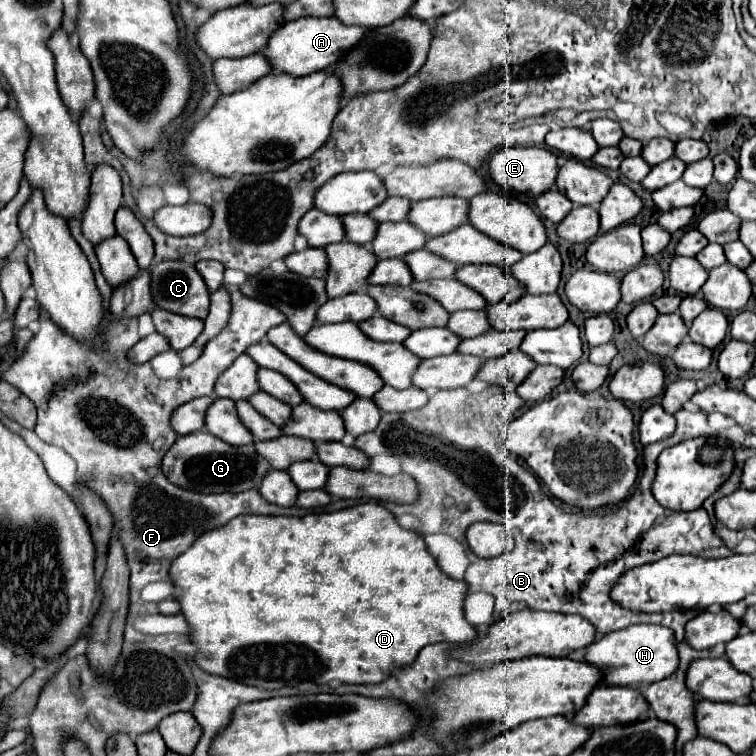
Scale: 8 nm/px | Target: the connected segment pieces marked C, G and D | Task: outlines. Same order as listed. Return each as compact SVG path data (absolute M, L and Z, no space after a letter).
M164 260L150 268L150 276L152 276L152 300L158 308L174 312L174 314L182 314L182 316L200 318L200 320L204 320L208 316L210 292L194 266L188 266L180 260L176 260L176 262Z
M204 430L178 436L162 460L162 472L166 478L174 486L192 492L244 492L250 488L260 488L260 480L268 470L268 460L256 456L252 444L244 448L232 448L230 444L216 440L216 436L208 436Z
M366 502L366 504L358 504L358 506L350 506L350 508L344 508L344 510L338 510L338 512L322 512L322 514L306 514L302 518L298 516L236 516L234 520L230 520L228 524L220 526L220 528L214 528L214 530L208 530L204 532L184 554L180 554L172 566L170 566L170 580L172 584L180 590L178 594L178 604L180 604L180 614L186 618L188 626L190 626L190 642L196 646L196 654L194 654L194 662L204 670L204 672L210 672L210 674L216 674L216 676L224 676L224 678L232 678L236 682L242 682L246 678L264 678L264 680L282 680L284 684L288 682L314 682L314 684L326 684L330 680L340 680L340 682L346 682L346 684L376 684L380 680L384 680L384 676L388 676L388 672L392 672L392 668L396 666L408 666L412 664L412 660L418 656L418 652L428 646L428 644L436 644L436 642L450 642L450 644L466 644L466 642L472 642L476 638L476 630L474 626L470 626L464 618L464 598L466 598L466 584L460 582L460 580L452 580L448 578L436 564L436 560L430 556L422 536L414 530L406 530L402 528L396 518L380 504L376 502Z

